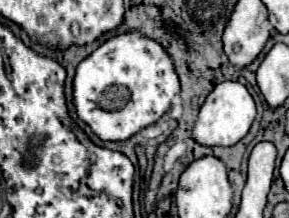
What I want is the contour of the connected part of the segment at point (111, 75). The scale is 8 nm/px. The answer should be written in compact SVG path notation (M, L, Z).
M126 33L126 35L116 35L108 39L78 65L72 91L74 91L72 101L76 107L78 119L84 121L102 141L114 143L114 141L126 141L132 135L136 135L140 129L156 123L168 111L172 99L180 93L180 83L178 83L178 75L174 71L172 59L156 41L144 39L138 33Z

